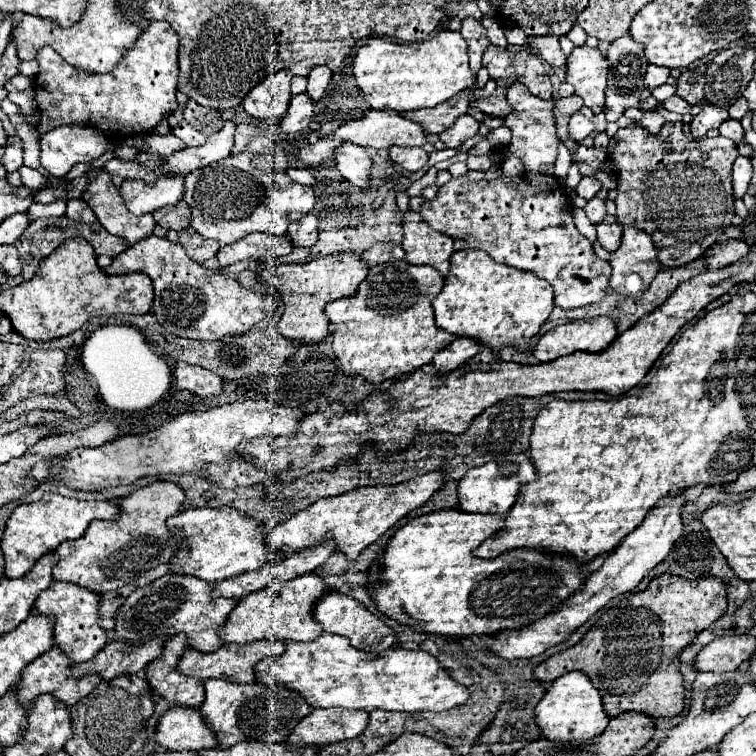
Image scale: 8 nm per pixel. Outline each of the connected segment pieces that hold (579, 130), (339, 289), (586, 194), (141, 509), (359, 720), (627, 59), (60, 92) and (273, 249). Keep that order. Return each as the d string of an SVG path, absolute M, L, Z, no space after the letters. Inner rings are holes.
M580 112L572 114L568 128L570 128L570 136L572 136L576 142L580 142L582 138L586 138L590 132L594 132L594 130L596 130L596 126L592 124L592 120L590 120L590 118L586 118L586 116L584 116L584 114L580 114Z
M334 254L334 258L318 258L306 264L278 264L270 268L272 288L284 302L284 314L280 316L282 332L288 340L300 340L304 344L316 344L330 334L330 320L324 314L324 306L338 298L350 298L356 294L360 282L368 276L368 266L356 254Z
M584 176L584 178L580 180L578 188L576 188L576 194L582 196L582 198L586 198L586 200L590 200L590 198L594 198L594 196L600 192L600 188L602 188L602 184L600 184L598 178L594 178L594 176Z
M156 480L122 498L118 502L120 514L116 520L90 522L82 538L62 542L56 548L60 560L52 568L54 580L72 582L94 594L104 594L108 590L118 590L126 582L134 582L138 574L144 574L158 564L168 564L176 554L180 540L166 528L166 518L178 514L182 502L182 488L168 480Z
M326 708L310 710L306 718L298 722L286 744L291 747L317 746L318 749L342 740L356 738L366 730L368 712L346 710L346 708Z
M630 34L618 38L618 42L614 40L610 44L610 48L608 48L606 58L610 62L610 68L608 68L608 86L606 86L606 108L604 108L604 114L606 114L608 122L616 122L626 112L626 108L638 106L638 98L640 98L642 88L644 88L642 80L644 80L648 62L646 62L646 56L644 56L644 48L638 42L632 42Z
M152 22L140 32L138 42L126 50L112 72L90 76L74 70L56 50L38 50L40 72L34 78L34 100L40 114L38 134L42 136L56 126L72 122L106 132L104 136L112 142L154 130L166 114L178 108L178 44L180 38L168 22Z
M254 232L234 244L222 246L216 254L220 268L232 266L236 262L255 260L273 262L292 252L292 246L286 236L272 236L266 232Z

